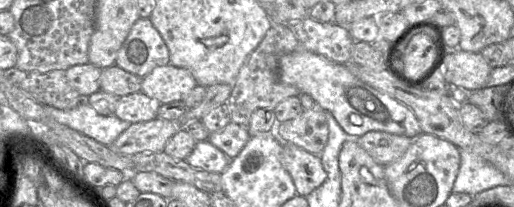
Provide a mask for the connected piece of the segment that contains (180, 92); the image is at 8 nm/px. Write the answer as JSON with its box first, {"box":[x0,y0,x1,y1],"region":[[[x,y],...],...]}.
{"box":[140,64,198,104],"region":[[[168,64],[143,77],[140,91],[167,104],[183,100],[196,86],[198,84],[188,69]]]}

